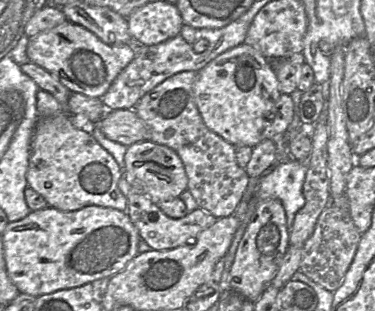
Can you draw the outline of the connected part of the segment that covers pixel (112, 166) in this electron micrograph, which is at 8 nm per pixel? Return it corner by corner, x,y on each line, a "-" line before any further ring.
37,91
36,107
39,121
31,142
28,187
61,211
76,211
95,205
127,212
127,199
119,188
123,170
113,156
90,134
90,128
77,129
56,98
49,92

